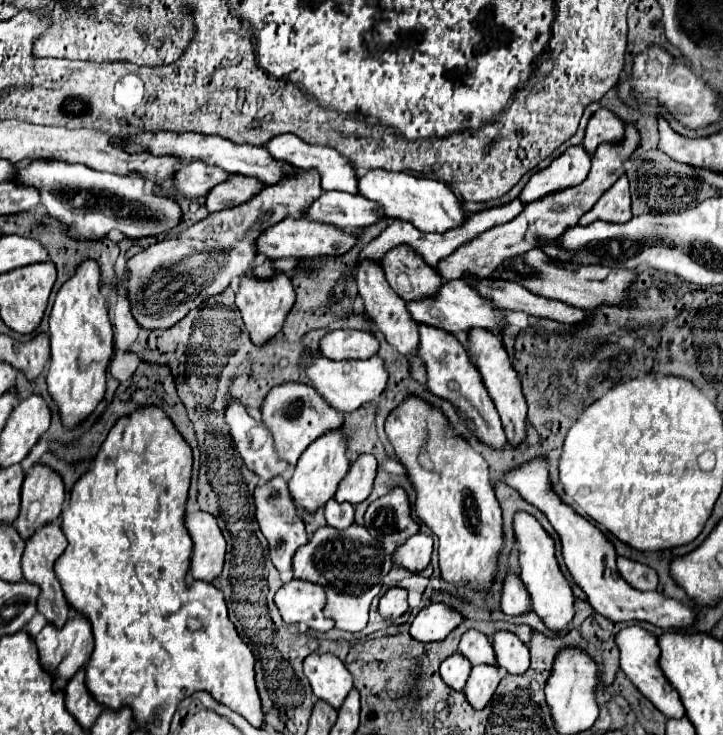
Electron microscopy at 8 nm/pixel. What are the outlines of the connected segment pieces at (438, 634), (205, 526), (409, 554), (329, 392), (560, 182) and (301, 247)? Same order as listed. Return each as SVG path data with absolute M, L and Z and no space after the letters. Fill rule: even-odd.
M429 604L425 606L413 620L411 624L411 638L417 642L441 642L447 638L447 634L457 628L463 622L461 614L457 614L455 610L451 610L445 604Z
M209 512L187 514L185 528L193 540L191 578L211 582L223 570L225 538Z
M419 532L411 536L401 548L397 548L395 562L411 572L421 572L429 566L431 550L433 550L433 538Z
M305 354L303 356L303 368L307 370L307 376L311 378L313 388L339 412L353 412L359 406L375 400L381 396L381 392L387 386L387 370L383 366L383 360L379 356L371 356L369 360L347 360L347 362L331 362L323 358L321 354Z
M573 146L563 156L555 158L551 166L531 176L531 180L525 184L523 192L519 194L519 200L523 204L531 204L553 192L573 188L587 178L589 166L591 166L591 158L587 158L583 146Z
M287 218L279 222L279 226L273 226L259 238L259 258L263 260L275 260L275 258L295 258L295 260L311 260L321 256L343 256L357 244L357 232L345 232L337 226L323 224L311 218Z

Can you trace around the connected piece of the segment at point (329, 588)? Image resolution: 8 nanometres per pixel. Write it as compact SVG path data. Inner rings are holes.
M349 526L347 530L319 528L309 544L301 546L293 558L293 576L321 584L327 592L327 618L335 620L335 628L345 632L359 632L367 624L367 614L373 598L383 586L383 576L391 570L391 556L385 548L363 528Z

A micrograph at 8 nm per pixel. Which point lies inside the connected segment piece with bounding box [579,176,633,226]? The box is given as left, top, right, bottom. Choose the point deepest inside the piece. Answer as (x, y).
(615, 205)

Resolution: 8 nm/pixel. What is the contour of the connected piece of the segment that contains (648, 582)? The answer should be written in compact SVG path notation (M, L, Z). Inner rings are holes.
M617 558L617 570L621 578L633 586L635 590L655 590L657 588L657 572L645 564L633 562L629 558Z

